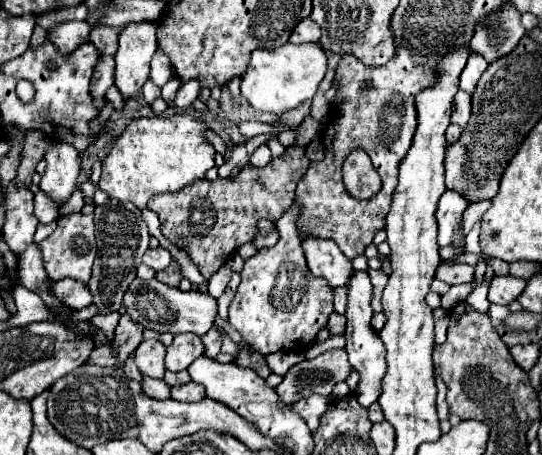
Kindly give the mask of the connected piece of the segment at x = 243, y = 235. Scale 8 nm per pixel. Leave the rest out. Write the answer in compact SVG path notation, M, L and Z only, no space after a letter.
M295 145L291 151L285 151L283 157L275 159L275 165L269 163L263 169L245 165L235 179L195 181L185 187L185 191L153 197L147 203L147 209L159 215L161 233L179 249L185 249L201 275L209 281L243 243L253 241L259 231L257 219L263 217L277 221L291 207L295 187L301 181L301 175L305 175L309 163L305 147Z

